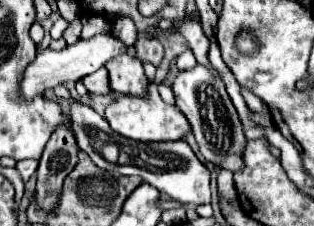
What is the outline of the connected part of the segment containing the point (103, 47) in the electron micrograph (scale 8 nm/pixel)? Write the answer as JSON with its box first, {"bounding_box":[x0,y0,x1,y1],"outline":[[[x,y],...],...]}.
{"bounding_box":[20,34,126,102],"outline":[[[98,34],[90,40],[78,40],[76,44],[66,46],[64,50],[38,50],[36,58],[32,60],[32,64],[28,64],[28,68],[22,74],[20,80],[20,98],[24,98],[26,102],[30,102],[36,94],[44,94],[50,88],[56,88],[58,84],[66,84],[66,82],[76,82],[80,78],[84,78],[86,74],[96,72],[98,68],[102,68],[108,60],[126,54],[126,46],[124,42],[114,36],[114,34]]]}

